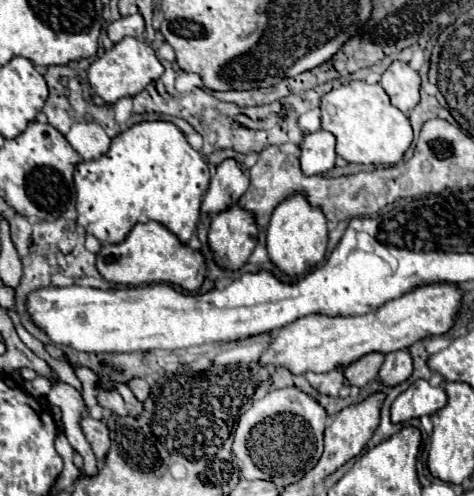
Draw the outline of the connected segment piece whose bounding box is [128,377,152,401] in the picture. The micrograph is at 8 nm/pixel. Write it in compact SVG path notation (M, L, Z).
M132 377L132 381L128 381L128 387L134 391L134 395L138 395L140 401L144 401L144 397L150 395L150 391L152 391L149 384L140 377Z

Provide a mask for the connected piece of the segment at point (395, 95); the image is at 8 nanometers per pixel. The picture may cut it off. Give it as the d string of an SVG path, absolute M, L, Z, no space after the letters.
M394 61L380 79L382 89L388 93L390 101L394 107L400 111L410 111L412 107L418 105L420 95L420 75L404 61Z

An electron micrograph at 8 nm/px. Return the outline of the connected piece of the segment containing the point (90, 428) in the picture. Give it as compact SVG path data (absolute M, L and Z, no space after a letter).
M87 412L81 417L79 423L84 435L92 441L90 445L94 449L94 455L98 457L98 465L102 465L104 455L110 447L110 436L107 427L102 424L101 420L91 418Z

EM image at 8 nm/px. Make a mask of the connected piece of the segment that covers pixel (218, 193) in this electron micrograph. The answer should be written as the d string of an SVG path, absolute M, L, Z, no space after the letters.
M224 159L216 175L210 179L210 185L202 199L202 211L204 213L220 213L234 201L242 197L242 193L248 189L248 173L242 171L240 163L236 159Z

